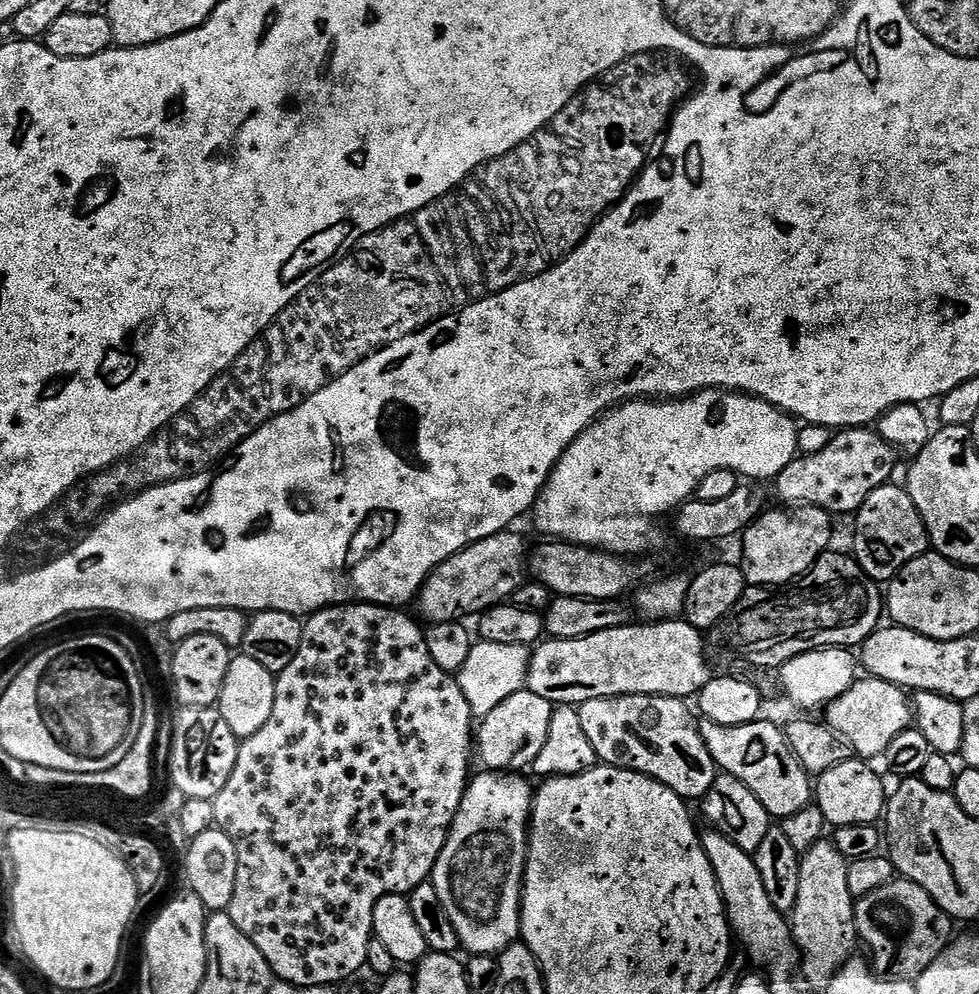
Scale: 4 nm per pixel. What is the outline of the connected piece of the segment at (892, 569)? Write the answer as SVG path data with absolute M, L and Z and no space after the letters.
M896 482L886 483L878 490L874 490L874 494L870 494L870 498L866 498L866 502L862 502L859 512L855 513L854 520L856 520L854 559L860 563L862 570L871 580L890 582L906 565L914 562L914 558L923 556L925 552L929 551L930 541L926 526L910 498L907 487L900 485L899 488Z

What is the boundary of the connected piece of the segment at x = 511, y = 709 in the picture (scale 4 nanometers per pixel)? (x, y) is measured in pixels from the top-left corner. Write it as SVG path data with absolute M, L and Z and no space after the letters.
M527 690L510 694L506 702L498 702L490 714L482 717L474 732L474 748L483 767L489 772L517 774L531 769L534 758L538 758L546 742L546 734L550 734L553 707L546 698Z

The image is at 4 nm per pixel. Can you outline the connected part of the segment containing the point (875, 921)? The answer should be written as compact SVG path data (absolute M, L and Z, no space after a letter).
M894 878L886 886L874 890L874 894L866 894L856 900L856 934L859 943L864 944L870 967L877 976L885 978L915 978L924 973L938 957L944 953L953 939L954 921L935 904L934 898L903 878Z

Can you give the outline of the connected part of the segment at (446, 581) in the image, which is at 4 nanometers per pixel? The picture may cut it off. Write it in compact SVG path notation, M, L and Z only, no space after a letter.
M505 530L466 546L458 554L446 558L446 562L442 562L426 578L418 597L421 614L428 619L426 621L429 625L454 623L463 621L466 618L464 616L479 617L489 608L511 601L514 590L518 590L526 582L526 557L529 552L530 544L527 544L516 530Z

